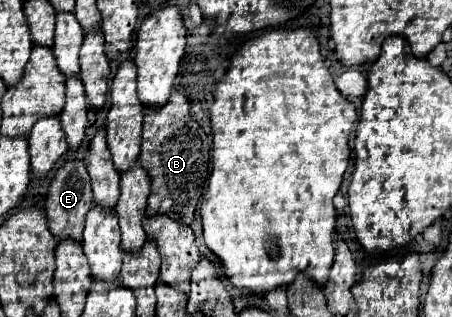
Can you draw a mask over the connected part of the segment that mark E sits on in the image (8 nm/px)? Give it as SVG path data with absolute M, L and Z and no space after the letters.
M68 160L62 168L58 168L48 194L46 194L46 216L48 228L56 240L62 238L76 238L82 240L84 230L84 216L92 206L92 188L90 188L90 174L84 160Z

